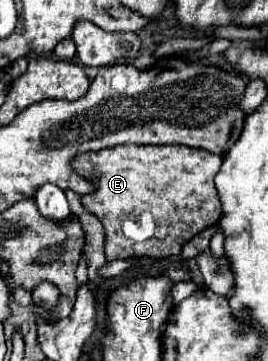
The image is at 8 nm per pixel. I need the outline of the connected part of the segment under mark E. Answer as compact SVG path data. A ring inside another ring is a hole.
M137 145L113 146L99 152L83 152L71 160L71 168L85 180L95 182L95 192L81 198L85 210L95 214L105 228L105 258L167 258L181 254L181 246L191 240L195 234L205 230L211 224L217 224L221 218L221 202L217 200L217 190L213 184L215 174L221 168L223 158L205 150L189 148L184 145ZM151 212L155 220L155 234L145 242L133 242L123 236L121 222L129 214Z

